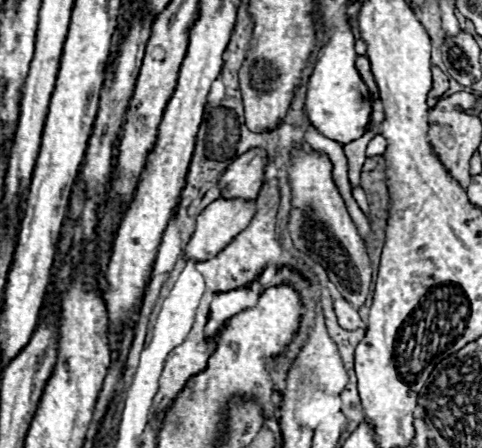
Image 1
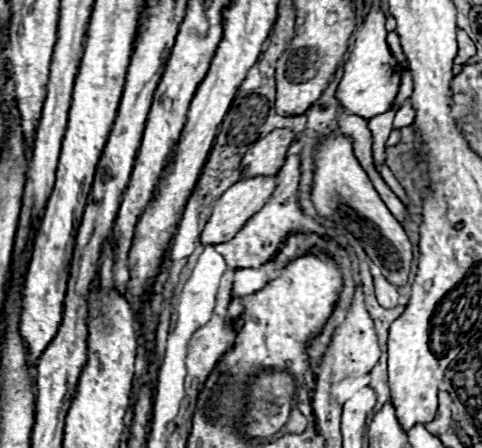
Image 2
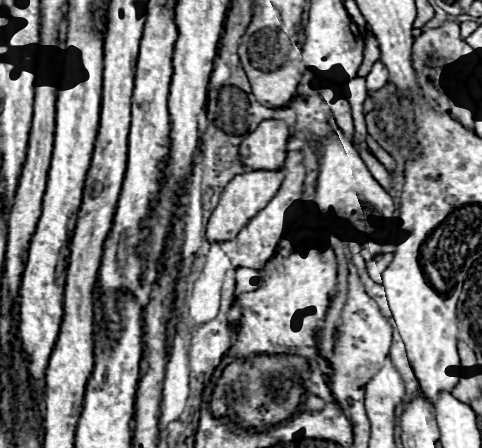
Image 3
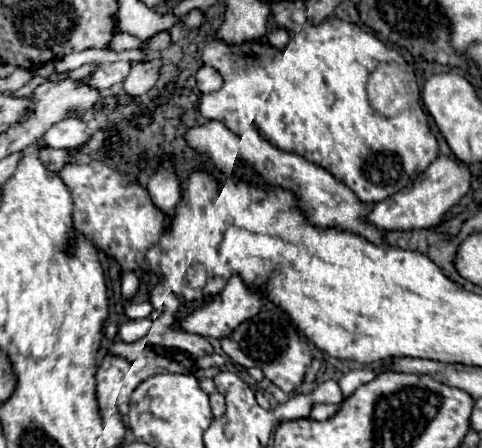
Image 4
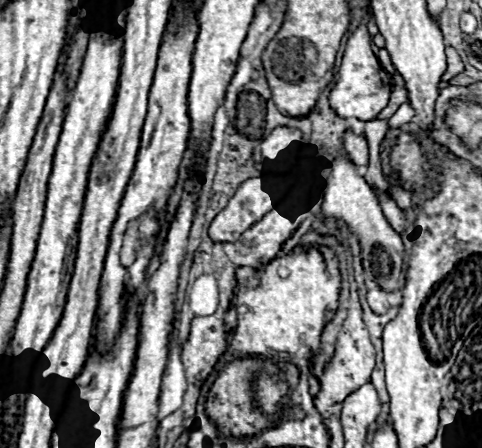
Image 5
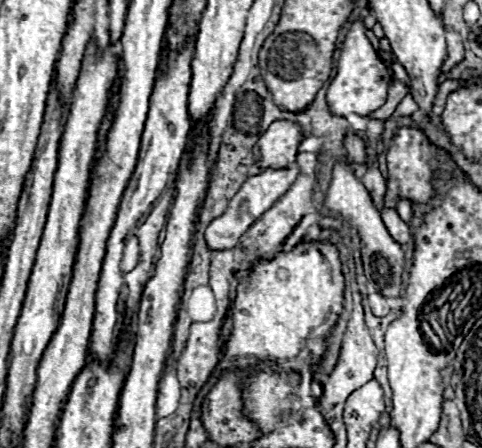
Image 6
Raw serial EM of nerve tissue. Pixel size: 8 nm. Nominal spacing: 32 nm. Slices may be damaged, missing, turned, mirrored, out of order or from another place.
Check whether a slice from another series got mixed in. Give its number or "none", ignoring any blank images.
4

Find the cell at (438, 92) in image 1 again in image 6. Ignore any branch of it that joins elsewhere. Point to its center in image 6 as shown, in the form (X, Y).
(456, 55)

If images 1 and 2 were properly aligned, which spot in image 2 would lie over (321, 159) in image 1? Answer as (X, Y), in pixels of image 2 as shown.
(346, 135)

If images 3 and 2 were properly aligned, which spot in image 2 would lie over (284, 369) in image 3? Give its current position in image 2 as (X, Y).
(276, 384)

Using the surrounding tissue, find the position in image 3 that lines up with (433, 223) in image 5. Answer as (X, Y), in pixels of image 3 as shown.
(423, 184)

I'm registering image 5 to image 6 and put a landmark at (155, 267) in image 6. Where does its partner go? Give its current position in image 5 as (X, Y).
(158, 259)

